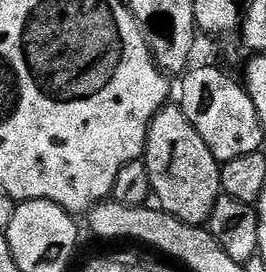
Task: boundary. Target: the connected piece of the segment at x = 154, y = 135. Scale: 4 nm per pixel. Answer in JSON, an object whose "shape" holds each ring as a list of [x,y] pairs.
{"shape":[[[165,107],[157,113],[148,129],[148,138],[142,158],[150,171],[152,197],[164,212],[182,219],[182,223],[203,226],[211,222],[212,212],[222,196],[220,166],[215,155],[206,147],[202,135],[186,119],[179,107]]]}

